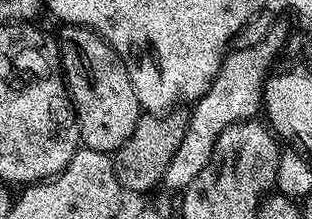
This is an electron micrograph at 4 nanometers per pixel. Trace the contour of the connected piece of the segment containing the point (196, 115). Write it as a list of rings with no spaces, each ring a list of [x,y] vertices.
[[[281,18],[274,19],[263,42],[258,42],[254,48],[237,48],[230,51],[221,61],[219,74],[215,74],[211,86],[192,105],[187,134],[183,134],[183,142],[179,142],[179,150],[175,150],[175,158],[171,158],[167,166],[164,187],[183,190],[191,182],[195,182],[195,178],[199,178],[199,173],[203,171],[203,166],[211,162],[211,154],[215,142],[219,142],[219,134],[223,134],[227,126],[254,119],[262,111],[265,81],[271,75],[269,67],[276,62],[288,36],[288,22]]]

